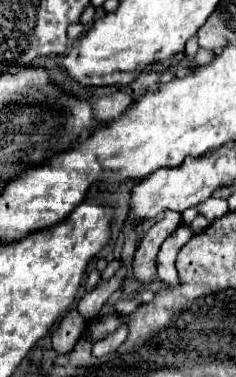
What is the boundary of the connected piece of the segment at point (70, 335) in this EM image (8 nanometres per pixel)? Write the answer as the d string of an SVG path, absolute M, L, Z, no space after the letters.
M69 311L53 333L53 349L61 355L69 353L85 329L85 319L77 311Z

